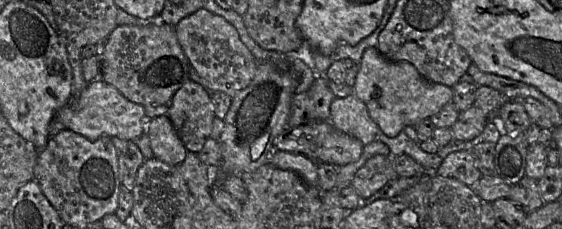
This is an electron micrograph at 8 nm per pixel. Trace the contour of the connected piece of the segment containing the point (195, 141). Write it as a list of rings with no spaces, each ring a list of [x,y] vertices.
[[[184,83],[173,95],[166,116],[189,152],[197,153],[210,138],[214,106],[210,95],[199,84]]]

